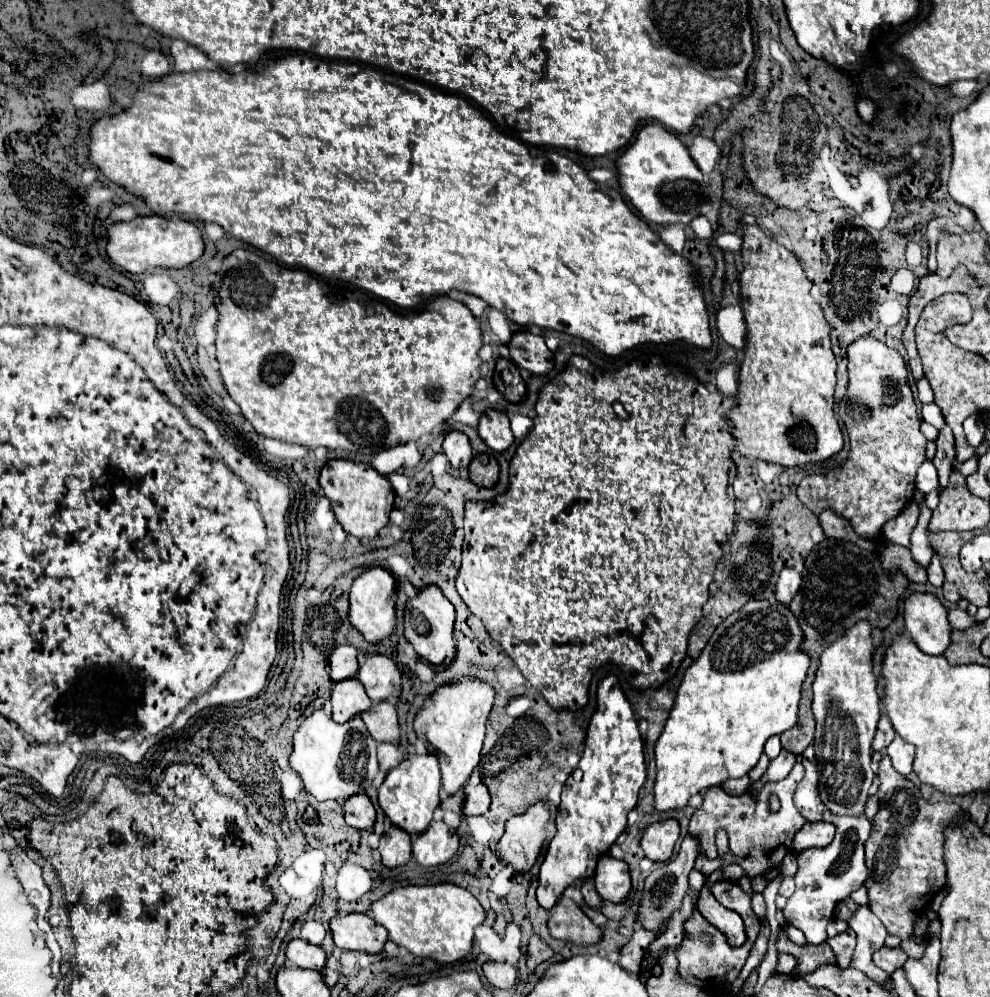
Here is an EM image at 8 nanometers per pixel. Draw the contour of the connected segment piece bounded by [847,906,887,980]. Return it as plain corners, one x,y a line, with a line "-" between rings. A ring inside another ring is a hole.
859,906
847,924
857,934
857,948
851,960
851,968
861,970
871,980
881,980
883,972
873,964
871,956
883,946
883,940
887,938
883,922
869,910
869,906

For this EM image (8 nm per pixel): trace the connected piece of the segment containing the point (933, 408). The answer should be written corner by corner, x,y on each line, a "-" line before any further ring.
931,402
931,404
923,404
923,408
921,408
921,416
923,416
925,422
933,424
937,430
941,430
941,428
945,426
943,414
941,414
941,410
939,410
939,406
937,406
935,402

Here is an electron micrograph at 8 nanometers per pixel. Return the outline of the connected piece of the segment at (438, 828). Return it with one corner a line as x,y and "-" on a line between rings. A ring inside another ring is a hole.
433,820
421,836
413,840
413,856
423,866
437,866
447,862
459,848
457,832
443,820

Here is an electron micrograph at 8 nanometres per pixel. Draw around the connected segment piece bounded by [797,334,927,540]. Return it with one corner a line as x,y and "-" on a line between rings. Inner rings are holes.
867,334
857,338
853,344
849,344
847,358
849,358
849,364
847,364
849,386
845,396
839,402
839,416
851,440
849,456
843,466
833,468
827,474
805,476
799,482
797,496
813,514
821,514
823,508
833,508
837,514
841,514
851,522
853,530
859,536
875,540
881,534
881,526
889,518
895,518
905,508
905,504
911,502
915,492
915,472
925,462
927,438
919,430
921,420
913,402
911,388
907,384
909,372
905,368
903,356
897,350
889,348
887,344

